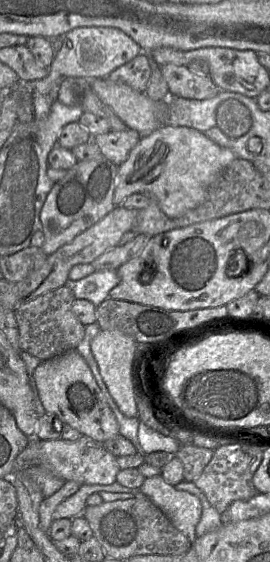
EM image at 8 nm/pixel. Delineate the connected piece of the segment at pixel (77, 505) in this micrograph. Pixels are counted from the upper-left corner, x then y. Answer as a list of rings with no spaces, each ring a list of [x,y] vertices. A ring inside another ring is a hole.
[[[117,482],[109,485],[92,484],[81,485],[80,489],[68,497],[65,501],[60,503],[53,513],[53,520],[68,518],[73,519],[78,515],[83,515],[86,508],[86,499],[94,494],[106,492],[120,492],[120,493],[133,493],[134,495],[139,492],[139,489],[127,488]]]

